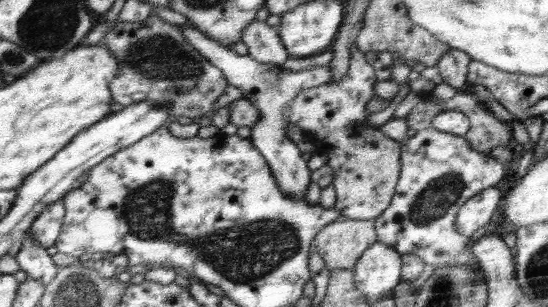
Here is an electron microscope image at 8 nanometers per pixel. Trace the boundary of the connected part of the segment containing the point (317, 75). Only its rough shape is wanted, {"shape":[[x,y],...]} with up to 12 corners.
{"shape":[[196,28],[192,48],[260,112],[252,144],[280,191],[306,196],[311,170],[286,110],[330,82],[330,66],[288,71],[238,55]]}

